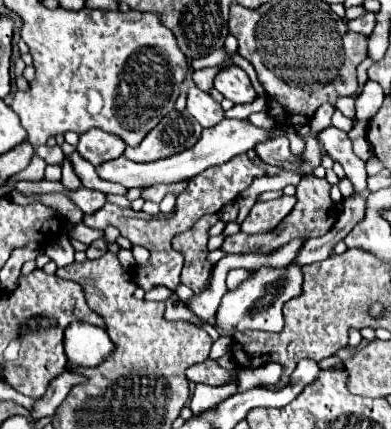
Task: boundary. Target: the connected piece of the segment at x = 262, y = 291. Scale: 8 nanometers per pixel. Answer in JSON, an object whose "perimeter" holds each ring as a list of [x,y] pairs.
{"perimeter":[[[297,266],[291,268],[261,268],[257,270],[247,282],[243,282],[239,288],[229,290],[215,314],[217,328],[231,334],[243,332],[243,330],[267,330],[267,332],[281,332],[283,330],[283,314],[281,308],[289,298],[295,298],[301,294],[301,272]]]}

